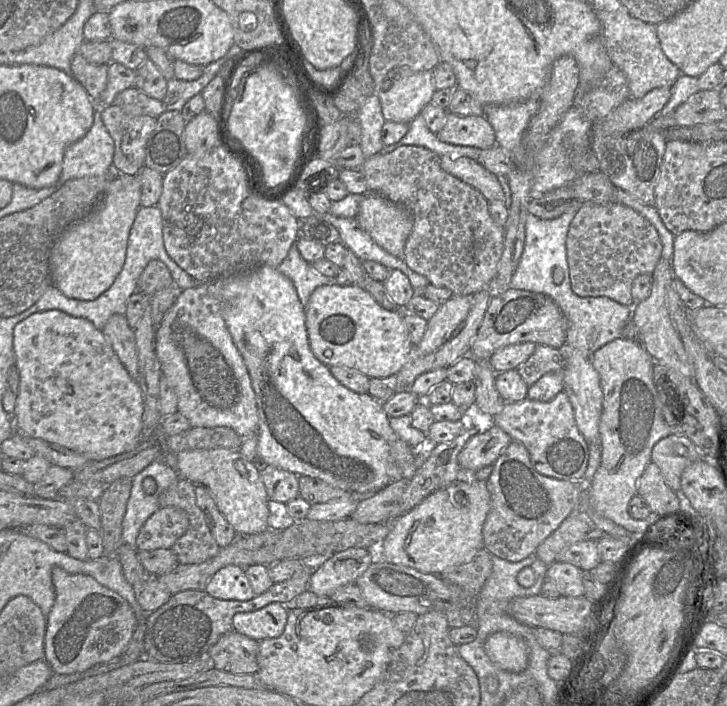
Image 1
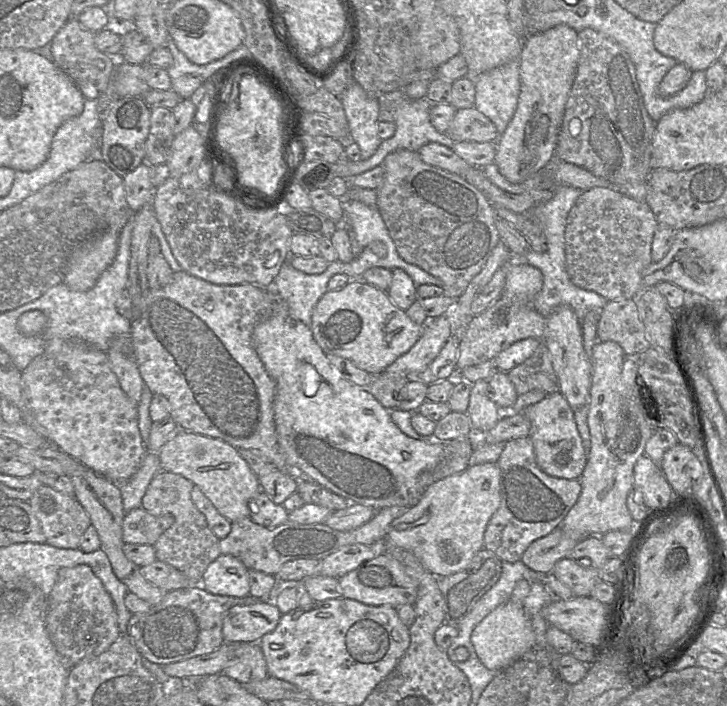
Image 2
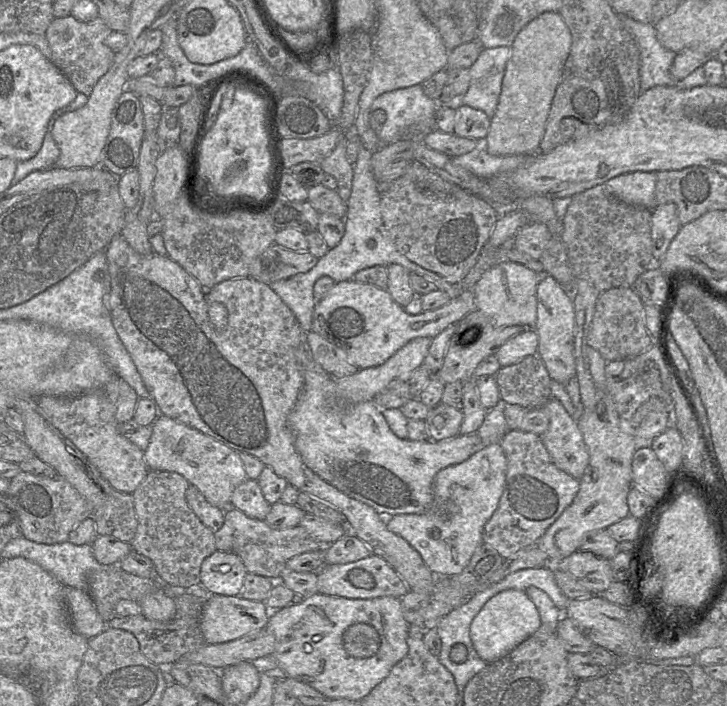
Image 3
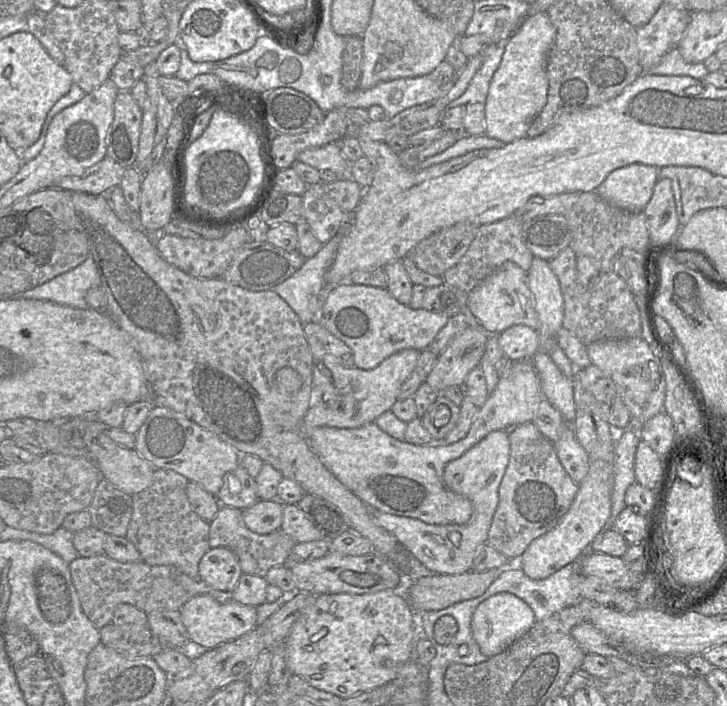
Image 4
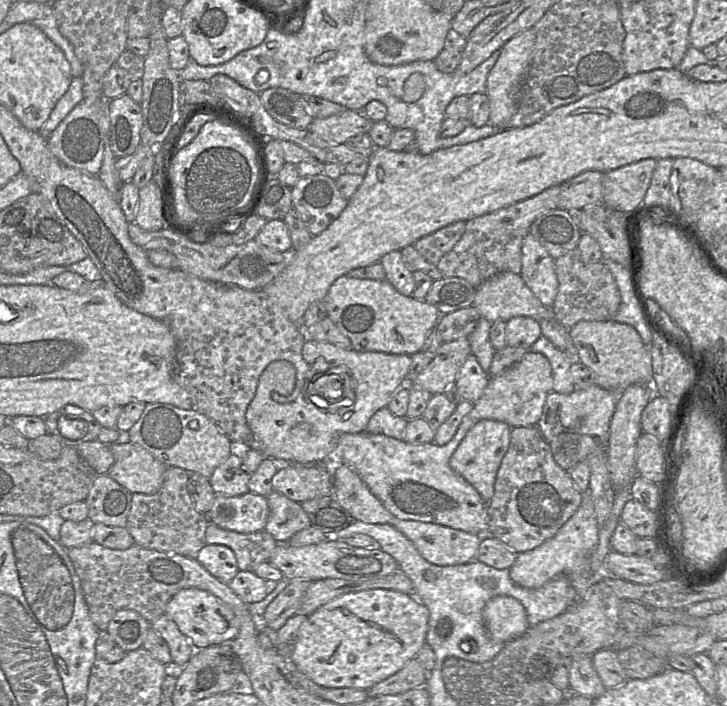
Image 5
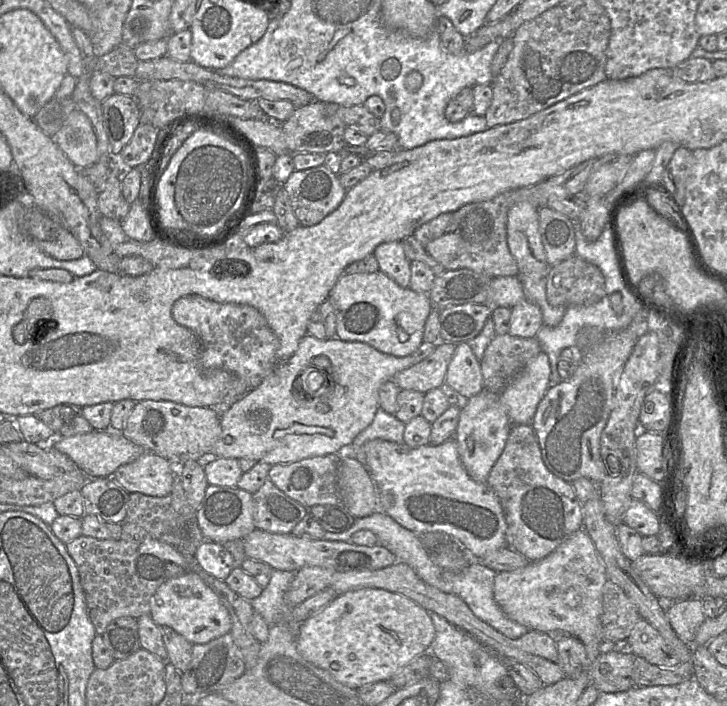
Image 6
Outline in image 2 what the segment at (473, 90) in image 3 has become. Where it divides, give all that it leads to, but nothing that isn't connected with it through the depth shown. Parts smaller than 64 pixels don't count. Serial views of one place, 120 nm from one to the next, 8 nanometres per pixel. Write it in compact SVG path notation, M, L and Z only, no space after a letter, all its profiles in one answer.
M519 59L484 72L474 79L474 107L488 117L501 135L511 121L520 93Z

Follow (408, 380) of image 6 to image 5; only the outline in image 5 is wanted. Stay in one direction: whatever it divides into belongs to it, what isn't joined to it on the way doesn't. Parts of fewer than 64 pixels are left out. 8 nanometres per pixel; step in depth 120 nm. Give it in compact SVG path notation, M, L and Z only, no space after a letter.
M468 337L443 342L432 361L411 385L427 390L432 395L444 393L454 385L461 366L470 354L472 353Z

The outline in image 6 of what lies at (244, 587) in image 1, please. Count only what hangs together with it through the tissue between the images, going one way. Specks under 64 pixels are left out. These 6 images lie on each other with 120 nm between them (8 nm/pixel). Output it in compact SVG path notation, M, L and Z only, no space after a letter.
M209 540L198 545L195 560L204 571L223 581L234 568L232 554L222 544Z

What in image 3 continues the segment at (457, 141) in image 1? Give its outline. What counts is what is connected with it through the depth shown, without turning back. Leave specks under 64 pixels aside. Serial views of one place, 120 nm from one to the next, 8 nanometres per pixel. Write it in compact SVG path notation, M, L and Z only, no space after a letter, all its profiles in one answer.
M457 105L454 134L483 141L490 129L491 119L482 110L467 105Z

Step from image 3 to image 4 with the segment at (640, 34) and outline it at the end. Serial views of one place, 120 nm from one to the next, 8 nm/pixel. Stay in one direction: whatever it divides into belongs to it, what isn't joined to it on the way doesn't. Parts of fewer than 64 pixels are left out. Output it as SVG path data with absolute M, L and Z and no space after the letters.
M678 46L670 49L663 59L648 72L652 75L689 76L699 80L703 80L708 73L704 63L686 62Z

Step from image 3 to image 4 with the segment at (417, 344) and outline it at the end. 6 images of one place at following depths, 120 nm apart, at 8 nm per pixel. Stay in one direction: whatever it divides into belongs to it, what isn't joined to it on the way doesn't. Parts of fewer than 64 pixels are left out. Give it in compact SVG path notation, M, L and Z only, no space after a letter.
M404 349L369 370L313 358L309 409L302 424L306 438L307 433L315 427L357 428L374 422L397 401L402 384L415 370L419 354L420 351L416 349Z

